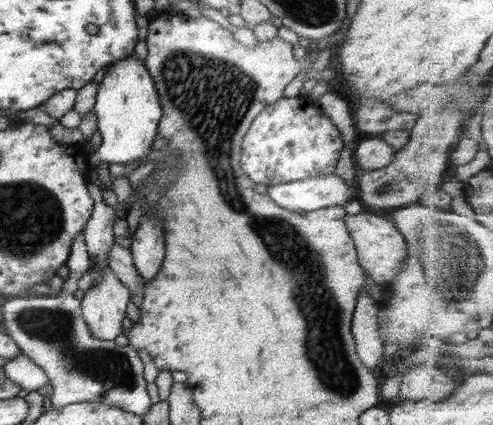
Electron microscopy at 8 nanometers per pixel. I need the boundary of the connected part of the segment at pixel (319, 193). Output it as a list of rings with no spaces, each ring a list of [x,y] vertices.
[[[334,174],[275,184],[266,194],[276,206],[290,212],[312,212],[348,202],[349,186]]]

